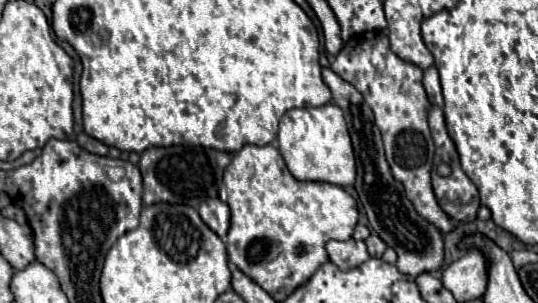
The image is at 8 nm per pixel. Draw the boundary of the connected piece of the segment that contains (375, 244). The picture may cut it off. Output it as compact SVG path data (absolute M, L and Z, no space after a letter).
M370 235L368 239L366 239L366 247L368 247L368 253L372 255L372 257L382 257L382 253L384 253L384 249L386 249L386 243L378 237L378 235Z

